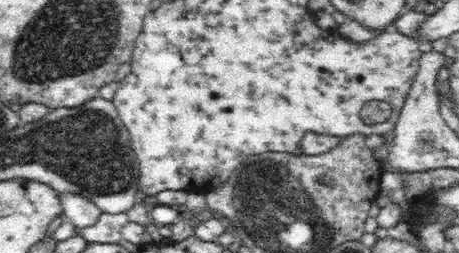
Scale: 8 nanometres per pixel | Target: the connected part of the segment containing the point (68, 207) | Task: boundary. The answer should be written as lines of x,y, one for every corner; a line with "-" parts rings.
60,192
58,197
66,220
73,223
75,227
85,228
99,220
102,213
101,209
85,196
77,193

